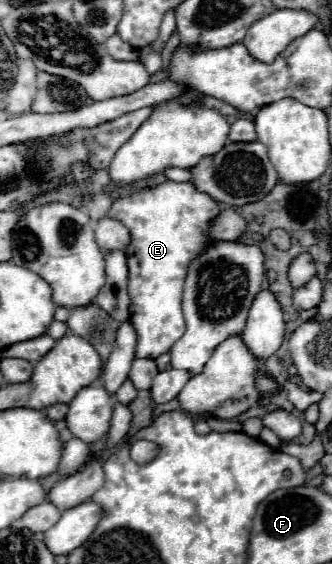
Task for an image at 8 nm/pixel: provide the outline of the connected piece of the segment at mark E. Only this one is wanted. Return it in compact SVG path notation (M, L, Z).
M170 180L120 196L112 202L108 218L122 222L132 234L124 252L128 260L130 322L134 322L138 330L138 358L158 358L184 334L180 306L184 278L190 262L214 244L210 238L210 224L220 210L222 206L218 206L218 202L194 190L190 182L178 184Z

